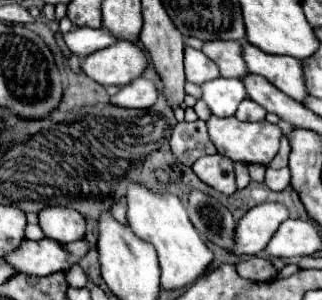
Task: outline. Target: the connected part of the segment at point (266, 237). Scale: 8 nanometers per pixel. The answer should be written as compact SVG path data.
M262 203L252 207L236 227L236 253L258 255L266 249L274 231L290 217L282 203Z

